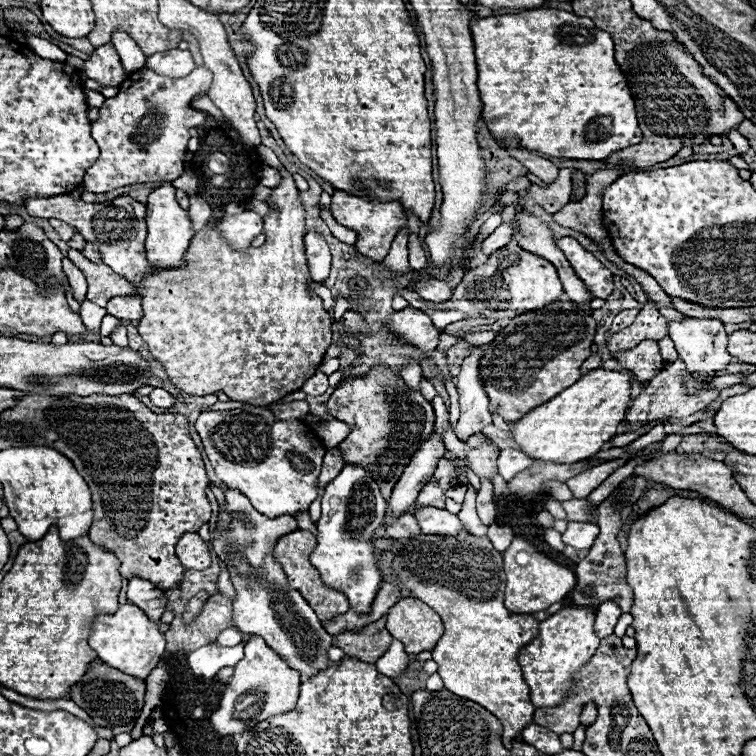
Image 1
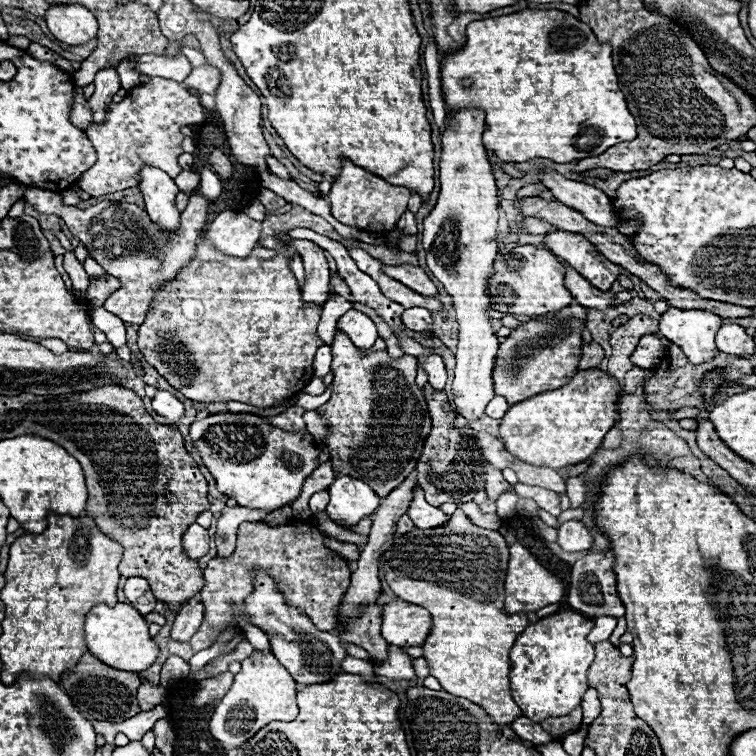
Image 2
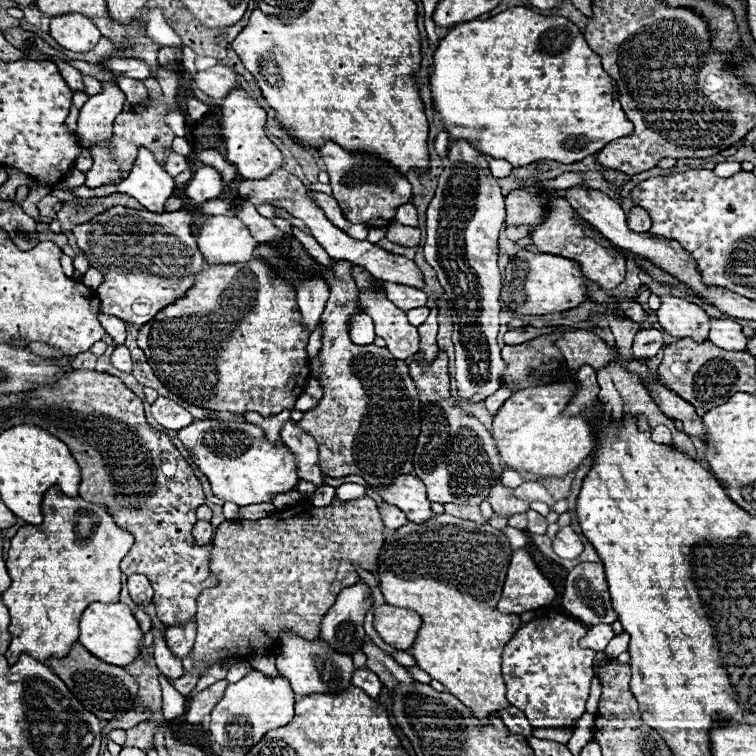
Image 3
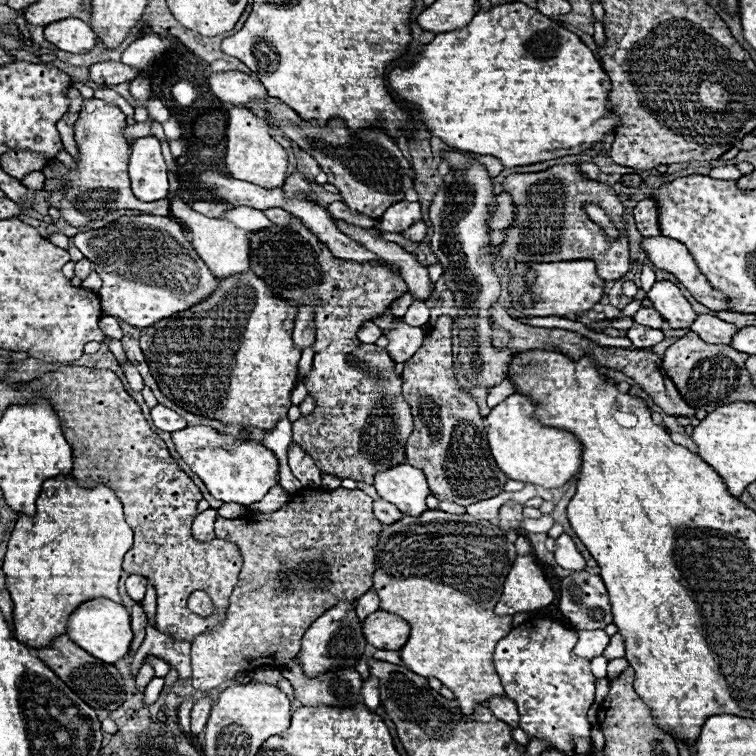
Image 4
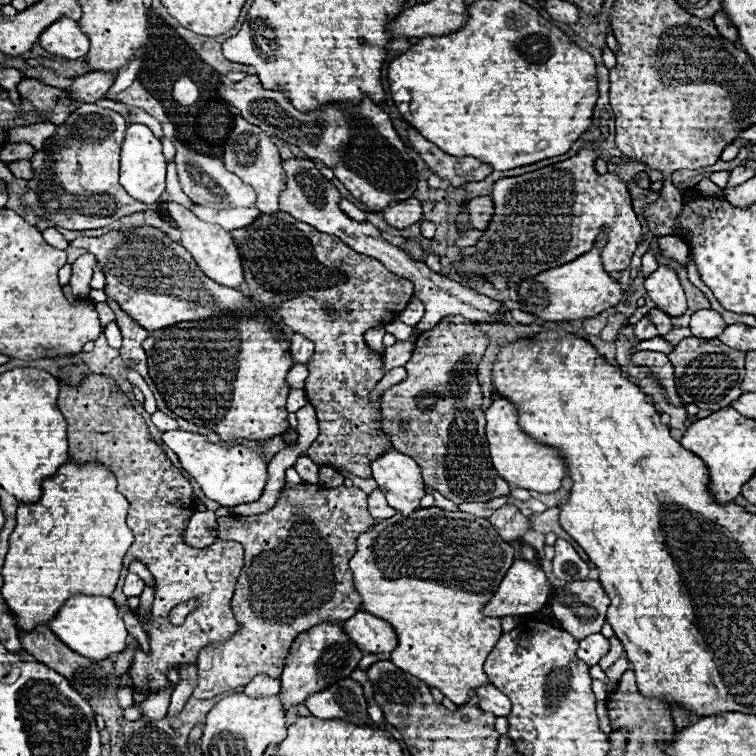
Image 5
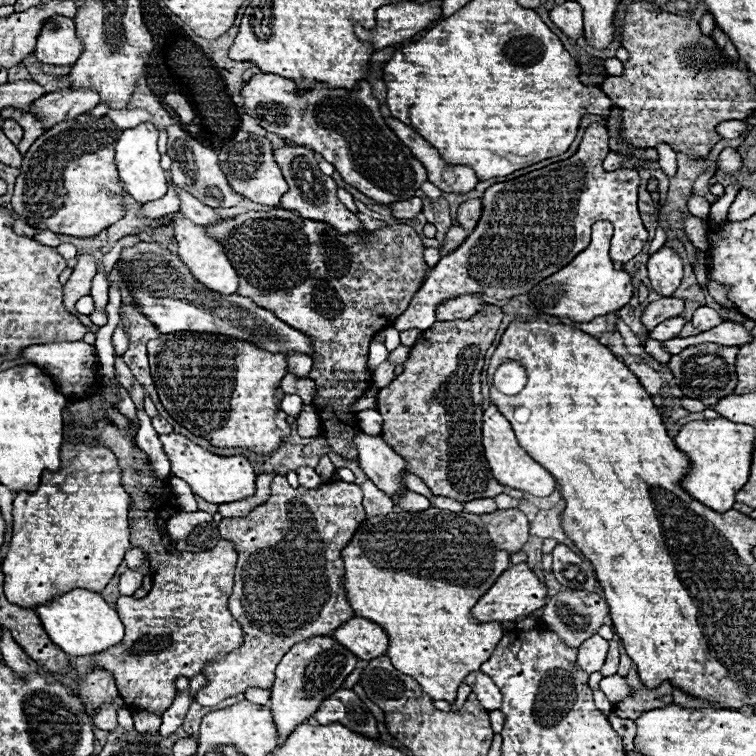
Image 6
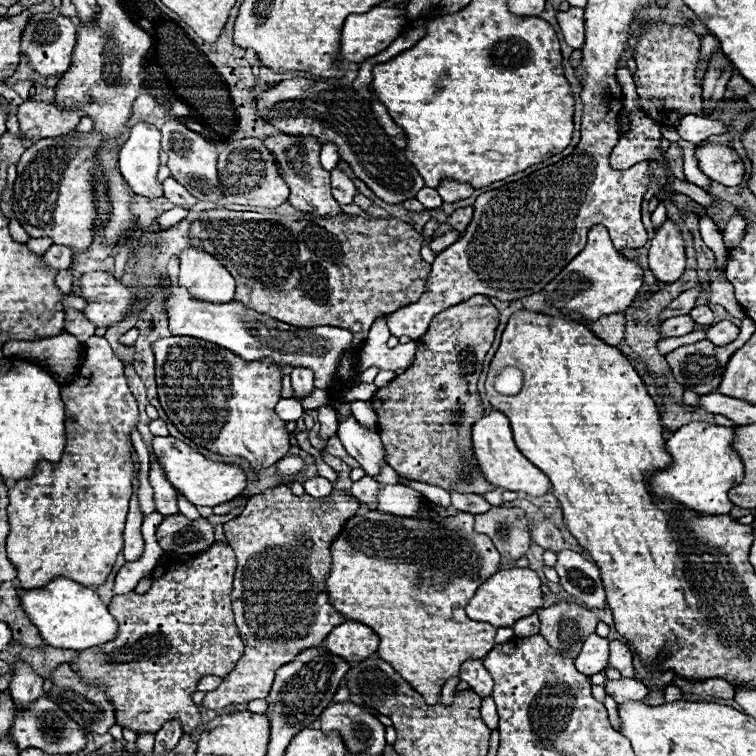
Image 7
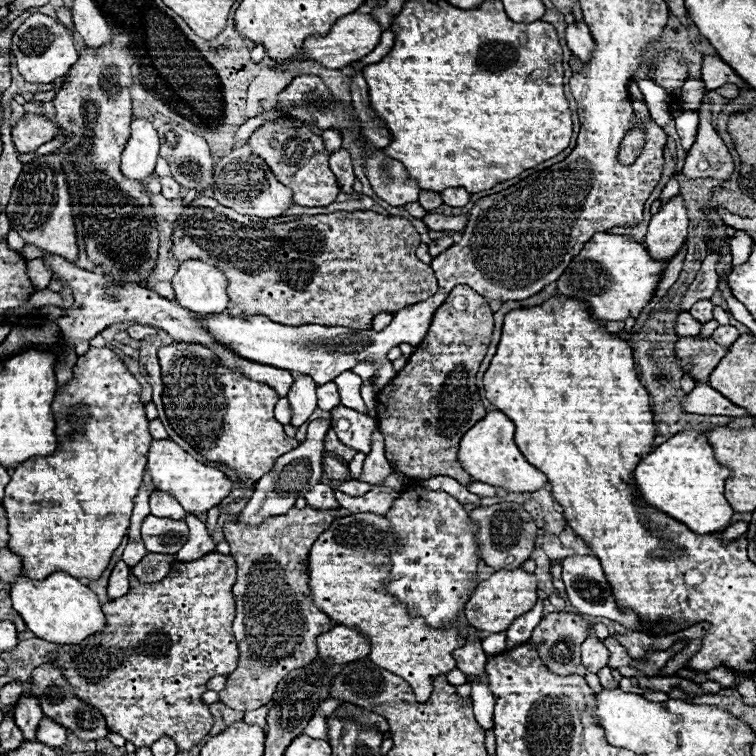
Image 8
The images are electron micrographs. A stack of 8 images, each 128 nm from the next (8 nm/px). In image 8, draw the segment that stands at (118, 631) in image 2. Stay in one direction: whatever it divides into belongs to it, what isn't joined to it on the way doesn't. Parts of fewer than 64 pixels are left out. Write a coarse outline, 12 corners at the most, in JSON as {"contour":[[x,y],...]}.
{"contour":[[66,572],[20,574],[14,610],[36,638],[80,644],[104,632],[96,594]]}

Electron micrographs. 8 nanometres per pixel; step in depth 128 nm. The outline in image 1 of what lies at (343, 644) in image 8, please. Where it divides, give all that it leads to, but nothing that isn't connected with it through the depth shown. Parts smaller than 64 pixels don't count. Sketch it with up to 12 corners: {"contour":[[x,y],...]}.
{"contour":[[418,598],[388,612],[388,632],[414,656],[444,632],[440,616]]}

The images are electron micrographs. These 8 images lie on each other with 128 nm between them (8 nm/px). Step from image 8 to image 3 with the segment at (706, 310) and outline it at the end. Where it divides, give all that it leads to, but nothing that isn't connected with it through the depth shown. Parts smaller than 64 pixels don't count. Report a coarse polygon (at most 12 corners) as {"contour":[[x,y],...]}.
{"contour":[[712,318],[710,342],[744,352],[748,338],[734,320]]}

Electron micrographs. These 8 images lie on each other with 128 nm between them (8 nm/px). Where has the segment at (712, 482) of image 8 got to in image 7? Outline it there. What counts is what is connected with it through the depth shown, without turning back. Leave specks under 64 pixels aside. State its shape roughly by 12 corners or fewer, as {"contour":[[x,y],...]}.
{"contour":[[690,422],[666,442],[660,498],[728,514],[744,480],[736,426]]}

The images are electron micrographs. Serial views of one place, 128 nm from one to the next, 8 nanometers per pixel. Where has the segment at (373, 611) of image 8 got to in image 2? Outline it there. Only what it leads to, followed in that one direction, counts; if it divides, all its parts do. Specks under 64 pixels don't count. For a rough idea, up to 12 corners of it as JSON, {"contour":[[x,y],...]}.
{"contour":[[462,510],[396,536],[380,562],[432,614],[446,692],[496,724],[522,712],[502,608],[508,544]]}

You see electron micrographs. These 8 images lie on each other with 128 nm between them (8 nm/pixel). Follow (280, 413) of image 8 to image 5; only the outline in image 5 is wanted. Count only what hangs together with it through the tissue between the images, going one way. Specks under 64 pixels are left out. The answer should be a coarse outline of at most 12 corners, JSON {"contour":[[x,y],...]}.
{"contour":[[290,390],[288,412],[308,404],[304,390]]}

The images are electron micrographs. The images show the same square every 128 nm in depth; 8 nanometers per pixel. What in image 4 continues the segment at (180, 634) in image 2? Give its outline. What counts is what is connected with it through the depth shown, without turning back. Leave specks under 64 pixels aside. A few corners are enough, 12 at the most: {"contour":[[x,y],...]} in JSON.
{"contour":[[148,623],[133,656],[136,676],[146,656],[168,660],[190,678],[191,643],[163,634]]}

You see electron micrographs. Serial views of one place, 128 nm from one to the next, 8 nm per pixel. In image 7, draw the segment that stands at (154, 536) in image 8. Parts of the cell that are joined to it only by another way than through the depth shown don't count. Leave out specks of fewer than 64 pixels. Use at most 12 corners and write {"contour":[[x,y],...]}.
{"contour":[[164,516],[156,536],[166,552],[192,554],[214,544],[206,518]]}

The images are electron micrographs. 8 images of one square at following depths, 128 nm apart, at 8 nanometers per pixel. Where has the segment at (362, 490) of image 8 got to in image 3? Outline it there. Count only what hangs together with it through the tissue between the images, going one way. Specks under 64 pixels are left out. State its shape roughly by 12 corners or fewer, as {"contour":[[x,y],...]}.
{"contour":[[390,504],[380,506],[384,526],[398,530],[408,524],[404,512]]}

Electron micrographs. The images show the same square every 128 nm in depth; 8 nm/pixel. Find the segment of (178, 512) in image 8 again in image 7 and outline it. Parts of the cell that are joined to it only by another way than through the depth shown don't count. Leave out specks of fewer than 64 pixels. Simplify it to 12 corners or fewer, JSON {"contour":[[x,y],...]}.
{"contour":[[156,456],[148,480],[154,488],[156,512],[178,514],[176,490],[164,478]]}

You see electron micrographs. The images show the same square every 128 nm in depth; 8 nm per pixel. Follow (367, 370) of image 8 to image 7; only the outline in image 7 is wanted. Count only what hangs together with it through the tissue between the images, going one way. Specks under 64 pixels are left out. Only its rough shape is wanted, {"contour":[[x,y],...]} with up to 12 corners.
{"contour":[[386,318],[372,324],[358,354],[358,370],[408,368],[416,342],[388,348]]}

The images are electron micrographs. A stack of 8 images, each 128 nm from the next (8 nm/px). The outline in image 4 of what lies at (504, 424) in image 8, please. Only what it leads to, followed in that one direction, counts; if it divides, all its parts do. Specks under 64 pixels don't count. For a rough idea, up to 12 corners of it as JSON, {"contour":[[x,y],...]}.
{"contour":[[520,392],[492,408],[492,456],[512,480],[564,486],[580,440],[532,416]]}

